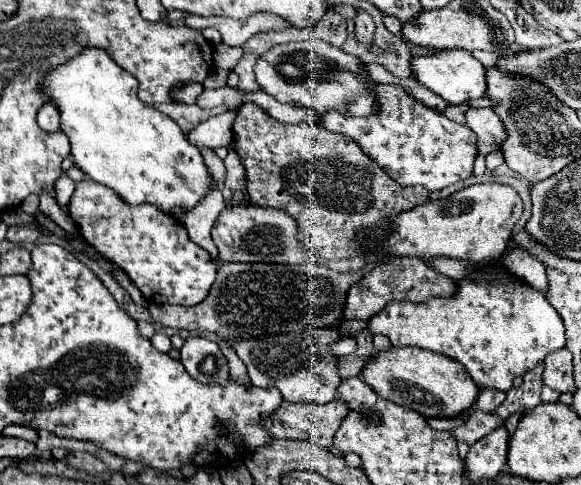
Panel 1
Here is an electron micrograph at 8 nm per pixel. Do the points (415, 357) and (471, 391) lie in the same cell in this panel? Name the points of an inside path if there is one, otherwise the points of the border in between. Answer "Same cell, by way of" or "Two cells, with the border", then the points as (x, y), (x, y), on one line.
Same cell, by way of (434, 363), (449, 376)

